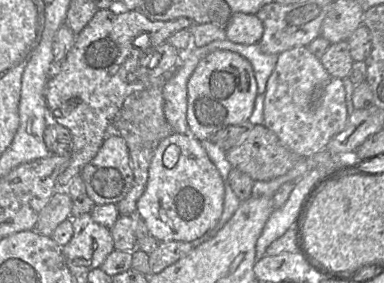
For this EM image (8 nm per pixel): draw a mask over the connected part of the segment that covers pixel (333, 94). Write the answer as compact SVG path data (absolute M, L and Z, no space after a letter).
M307 46L281 52L264 92L264 125L301 158L326 149L329 140L342 131L348 119L343 81L330 75Z

